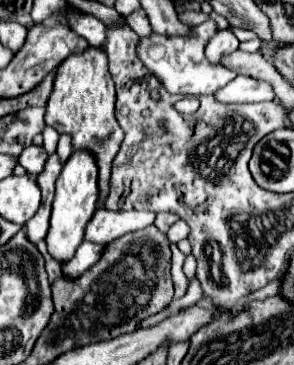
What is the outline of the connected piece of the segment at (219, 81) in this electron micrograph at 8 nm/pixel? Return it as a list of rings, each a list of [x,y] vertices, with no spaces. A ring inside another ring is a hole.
[[[208,18],[198,26],[192,26],[188,36],[162,36],[152,32],[150,36],[140,38],[136,54],[142,60],[142,64],[148,68],[148,72],[154,74],[170,94],[192,94],[192,96],[214,94],[218,88],[222,88],[236,76],[236,72],[224,66],[210,64],[204,56],[204,46],[216,32],[218,26],[212,18]]]

